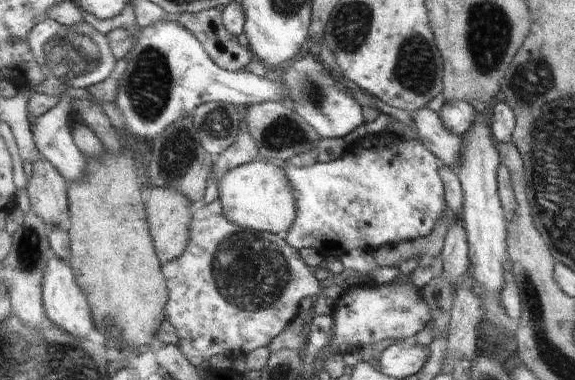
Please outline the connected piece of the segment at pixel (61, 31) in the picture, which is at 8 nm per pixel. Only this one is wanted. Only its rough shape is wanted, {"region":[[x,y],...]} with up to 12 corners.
{"region":[[46,17],[24,40],[46,77],[88,89],[114,74],[107,34]]}

